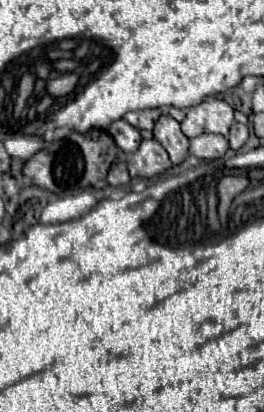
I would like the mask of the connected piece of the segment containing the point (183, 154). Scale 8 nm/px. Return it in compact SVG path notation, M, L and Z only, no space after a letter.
M161 114L153 128L155 140L169 152L173 164L181 164L189 154L189 138L181 132L179 122L169 114Z

